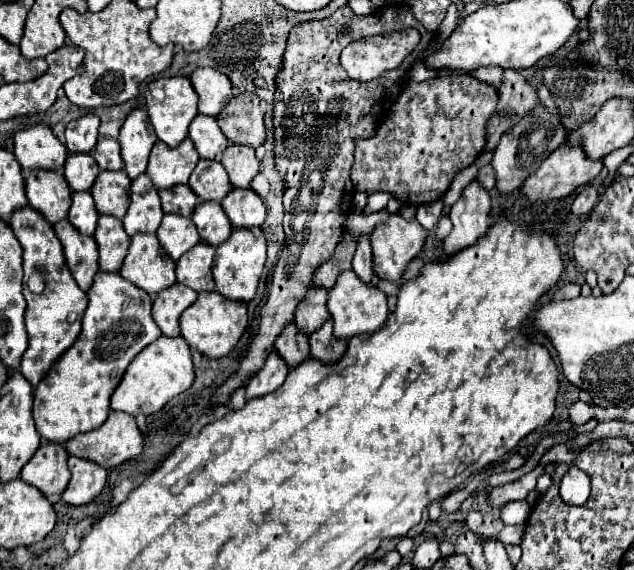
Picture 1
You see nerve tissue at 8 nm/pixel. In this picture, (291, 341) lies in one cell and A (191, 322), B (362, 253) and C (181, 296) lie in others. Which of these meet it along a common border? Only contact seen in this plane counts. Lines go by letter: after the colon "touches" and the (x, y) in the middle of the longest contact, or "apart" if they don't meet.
A: apart
B: apart
C: apart

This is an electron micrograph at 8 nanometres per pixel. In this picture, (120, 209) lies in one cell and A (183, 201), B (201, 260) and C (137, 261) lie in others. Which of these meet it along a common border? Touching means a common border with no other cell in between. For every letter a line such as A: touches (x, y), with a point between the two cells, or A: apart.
A: apart
B: apart
C: apart

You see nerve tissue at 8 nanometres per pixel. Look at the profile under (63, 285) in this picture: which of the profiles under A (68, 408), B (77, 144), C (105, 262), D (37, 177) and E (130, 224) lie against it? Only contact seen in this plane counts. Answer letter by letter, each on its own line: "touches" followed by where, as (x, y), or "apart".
A: touches (61, 354)
B: apart
C: apart
D: touches (41, 213)
E: apart

